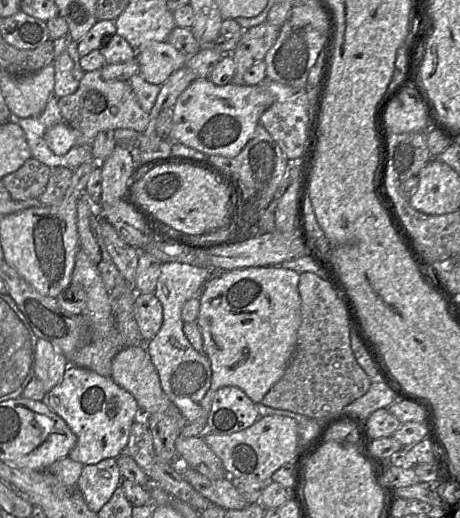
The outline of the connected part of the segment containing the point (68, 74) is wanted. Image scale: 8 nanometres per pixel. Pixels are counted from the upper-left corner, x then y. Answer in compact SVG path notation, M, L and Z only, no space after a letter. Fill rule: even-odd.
M70 40L64 51L54 59L54 93L58 98L73 94L79 87L85 71L80 66L77 42Z

